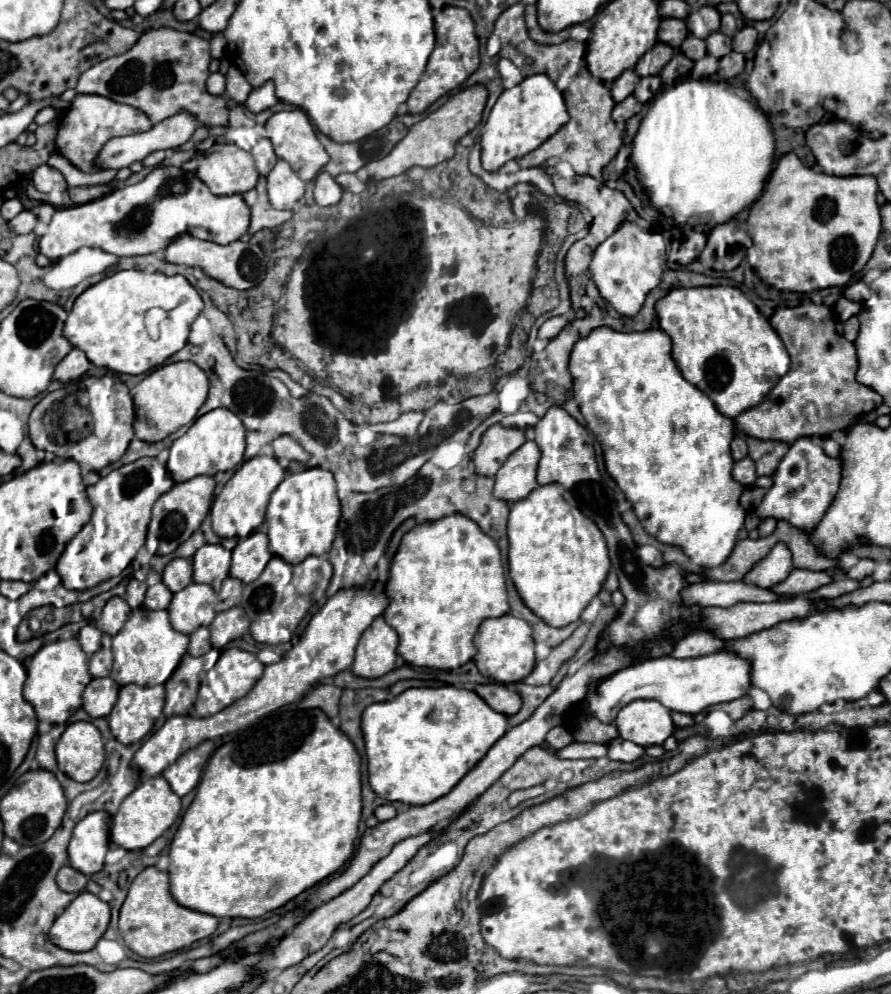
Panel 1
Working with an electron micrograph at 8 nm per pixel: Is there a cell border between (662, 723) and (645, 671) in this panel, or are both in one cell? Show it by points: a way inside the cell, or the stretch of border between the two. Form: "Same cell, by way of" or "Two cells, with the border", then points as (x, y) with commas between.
Two cells, with the border (614, 723), (618, 712), (634, 700), (658, 700), (658, 702), (661, 702), (671, 711)

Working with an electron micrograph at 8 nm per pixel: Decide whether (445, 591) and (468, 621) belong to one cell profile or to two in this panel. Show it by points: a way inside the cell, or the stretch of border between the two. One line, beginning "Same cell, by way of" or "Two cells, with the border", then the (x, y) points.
Same cell, by way of (432, 613), (458, 623)

